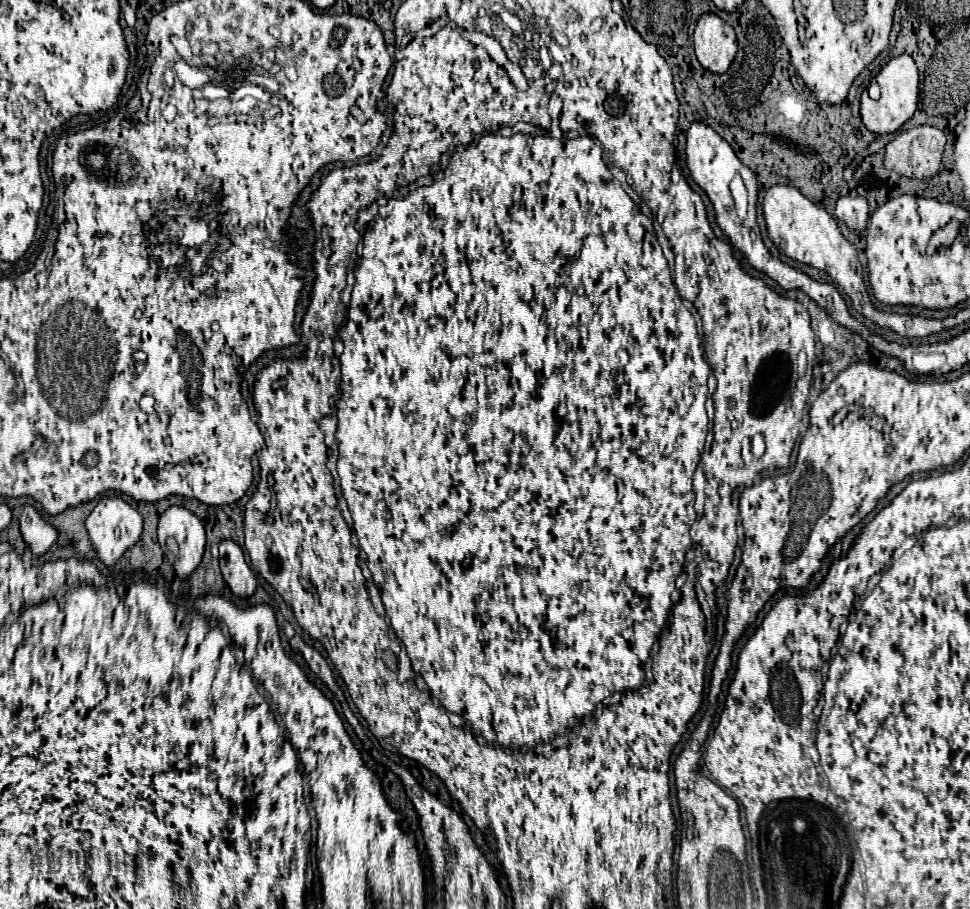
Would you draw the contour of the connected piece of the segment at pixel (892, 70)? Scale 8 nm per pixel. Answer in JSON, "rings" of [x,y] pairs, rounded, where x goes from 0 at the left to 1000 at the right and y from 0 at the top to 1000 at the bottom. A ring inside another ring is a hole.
{"rings":[[[937,59],[921,64],[906,81],[904,92],[908,95],[908,108],[902,112],[898,108],[888,110],[888,130],[896,145],[900,147],[921,147],[925,145],[945,121],[947,114],[947,79]]]}

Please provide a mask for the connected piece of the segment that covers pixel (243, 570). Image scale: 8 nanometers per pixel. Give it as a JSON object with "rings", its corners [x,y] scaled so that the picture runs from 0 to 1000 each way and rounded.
{"rings":[[[230,594],[226,598],[226,623],[240,653],[255,658],[263,651],[265,640],[259,625],[253,618],[253,609],[246,598],[242,598],[240,594]]]}

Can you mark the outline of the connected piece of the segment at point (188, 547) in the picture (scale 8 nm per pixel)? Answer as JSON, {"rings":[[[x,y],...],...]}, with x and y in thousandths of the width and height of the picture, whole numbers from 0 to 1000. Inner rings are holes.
{"rings":[[[189,557],[172,559],[162,579],[164,598],[170,603],[172,592],[180,592],[185,605],[182,614],[174,614],[182,634],[193,636],[207,618],[211,607],[211,581],[207,572]]]}

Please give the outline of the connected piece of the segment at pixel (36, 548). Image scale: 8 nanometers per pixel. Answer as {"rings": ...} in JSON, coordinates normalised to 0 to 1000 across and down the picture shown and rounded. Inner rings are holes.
{"rings":[[[24,557],[24,563],[20,568],[20,583],[34,609],[48,607],[51,601],[59,594],[59,583],[48,576],[34,557]]]}

